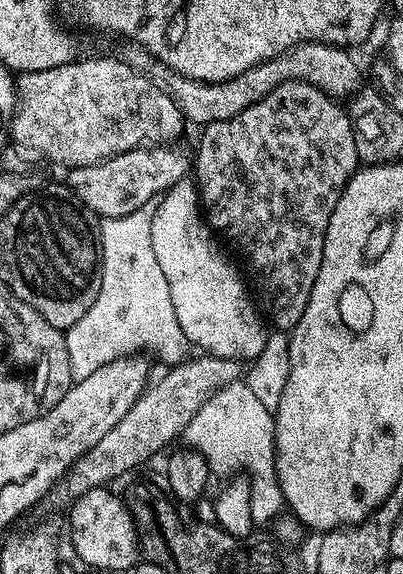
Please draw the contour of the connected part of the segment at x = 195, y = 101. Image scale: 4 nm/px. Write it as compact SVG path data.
M302 41L284 53L262 61L257 67L249 67L249 71L241 71L241 75L228 81L205 83L182 77L179 73L171 73L168 81L165 81L165 88L183 112L184 118L190 124L192 121L196 127L202 127L210 125L212 121L233 119L233 115L245 111L245 107L253 107L253 103L265 99L269 91L286 81L307 81L313 87L328 93L330 97L350 98L360 88L361 82L359 65L347 53L350 52L346 48L327 45L324 41Z

